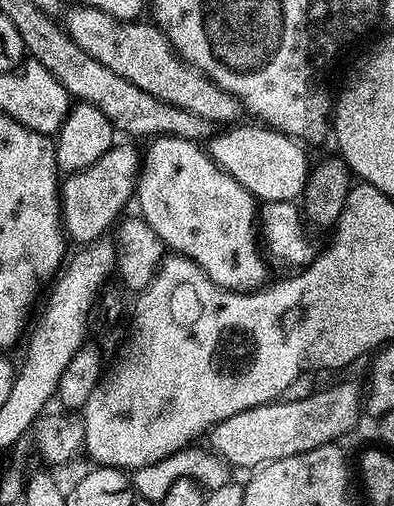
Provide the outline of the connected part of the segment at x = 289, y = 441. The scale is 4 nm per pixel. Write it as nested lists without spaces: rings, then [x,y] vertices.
[[[342,380],[331,388],[313,392],[299,400],[279,398],[272,404],[261,404],[240,414],[232,414],[232,418],[210,429],[209,451],[225,460],[231,469],[257,470],[273,460],[292,458],[292,454],[304,454],[308,450],[338,442],[364,416],[364,388],[354,380]]]

